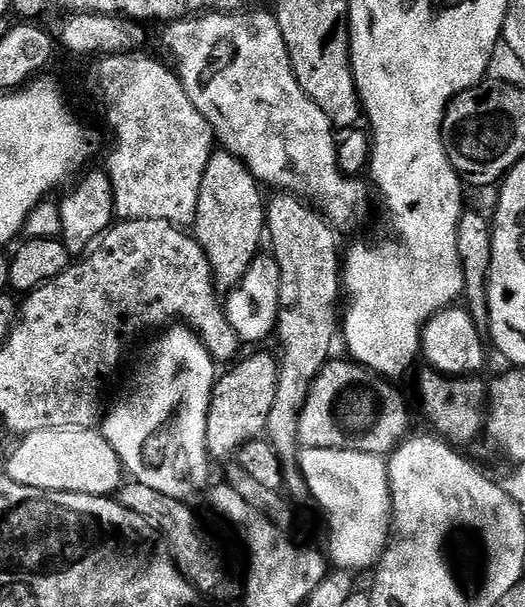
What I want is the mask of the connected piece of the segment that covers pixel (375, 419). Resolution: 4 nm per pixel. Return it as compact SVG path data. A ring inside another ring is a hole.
M330 359L309 385L297 427L300 447L355 450L388 457L410 435L409 408L388 379L376 376L352 359L344 359Z

